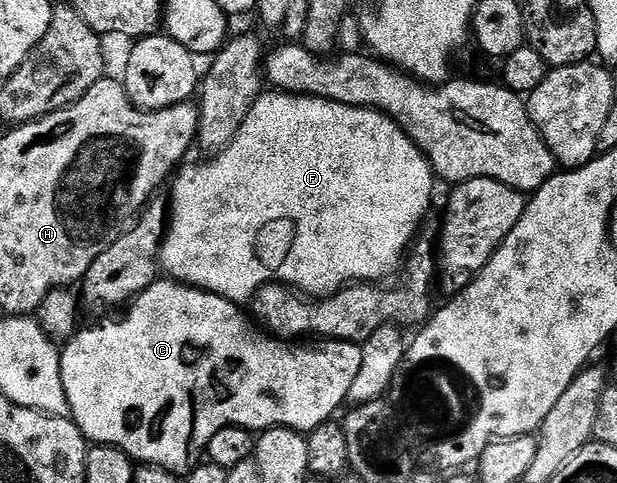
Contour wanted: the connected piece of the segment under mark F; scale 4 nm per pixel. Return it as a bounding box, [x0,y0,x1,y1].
[159,91,435,303]

